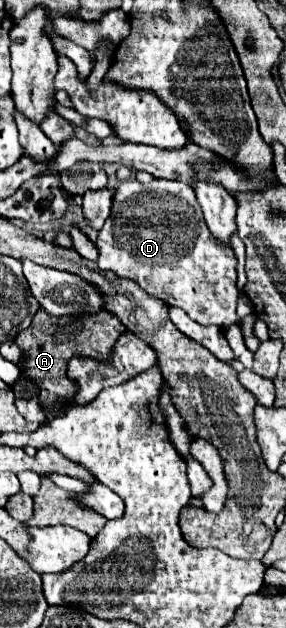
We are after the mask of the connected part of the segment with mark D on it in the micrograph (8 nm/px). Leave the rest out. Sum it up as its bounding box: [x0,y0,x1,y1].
[96,180,240,328]

